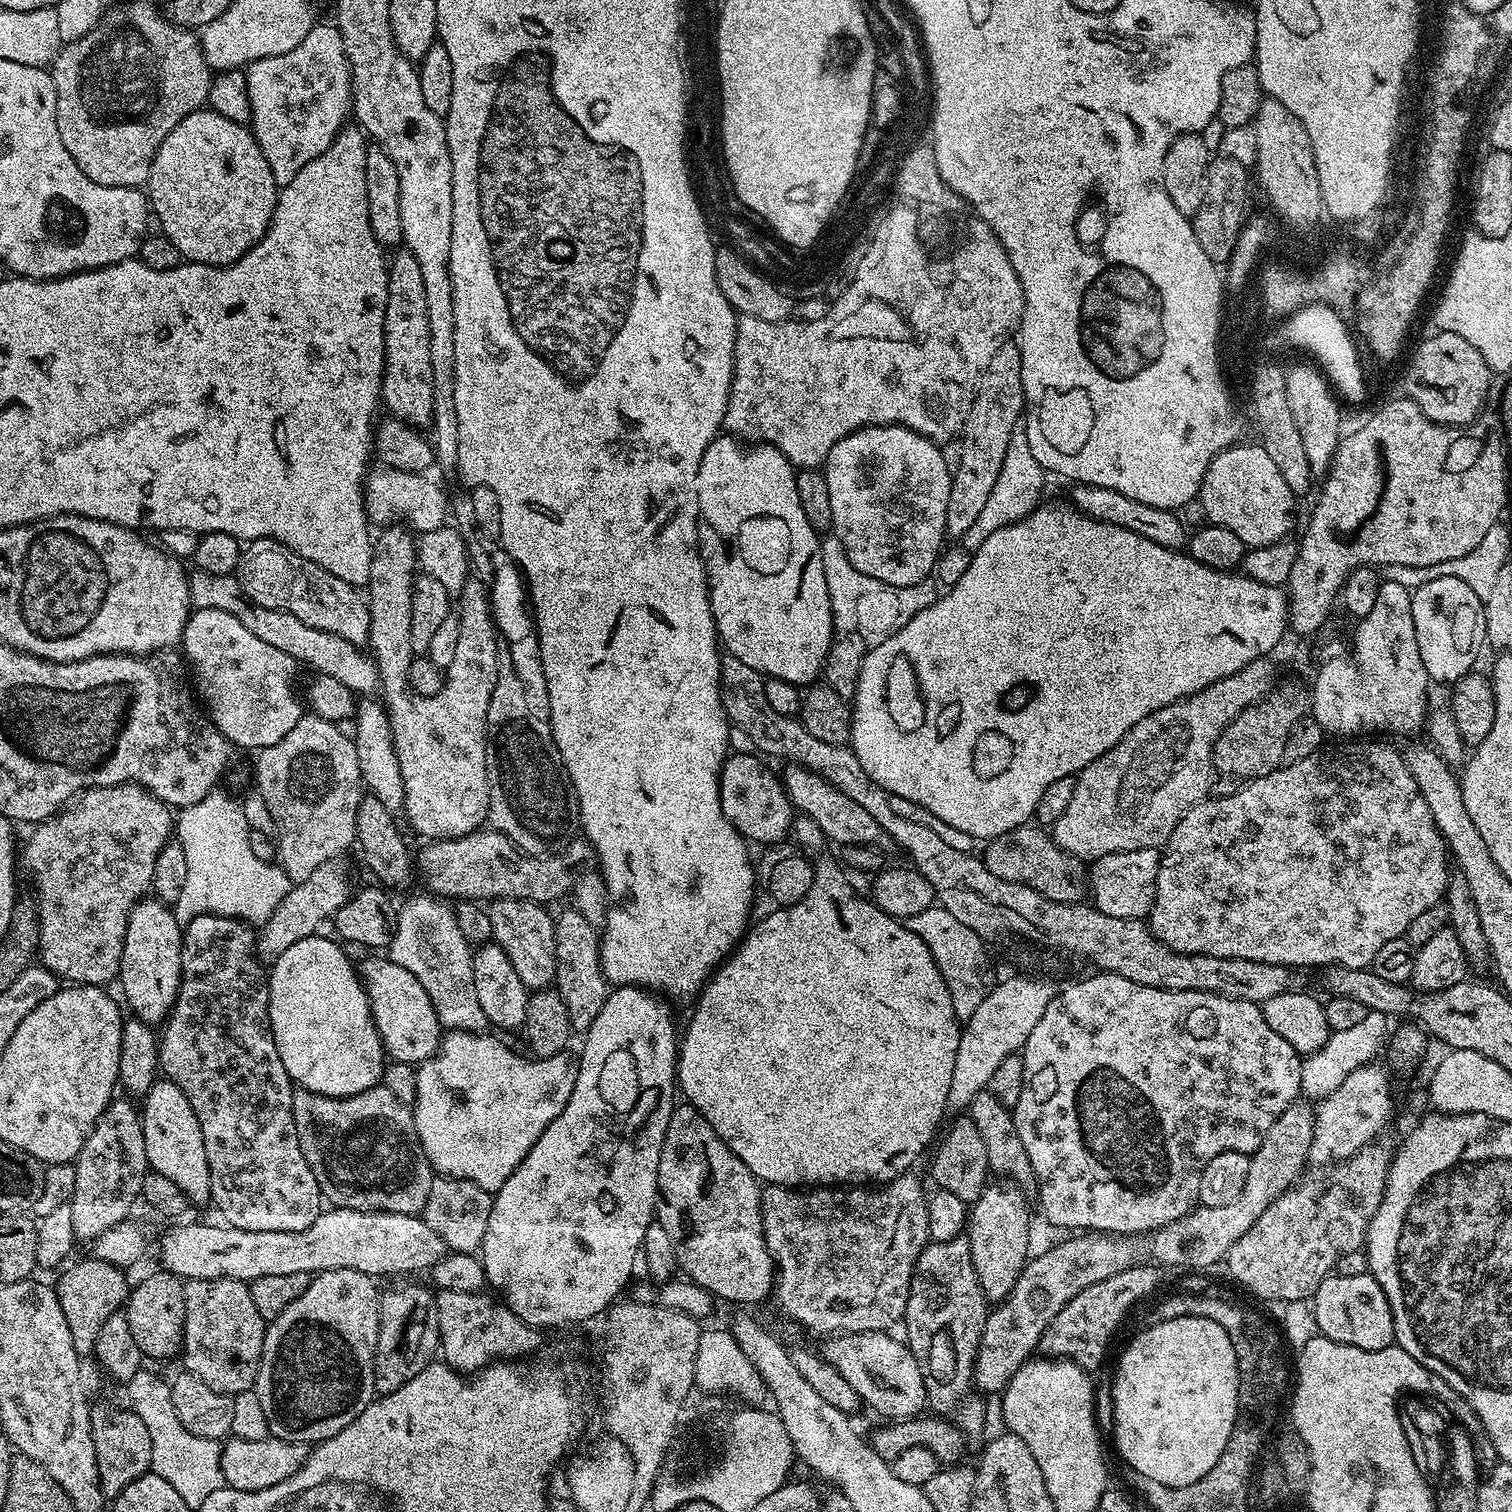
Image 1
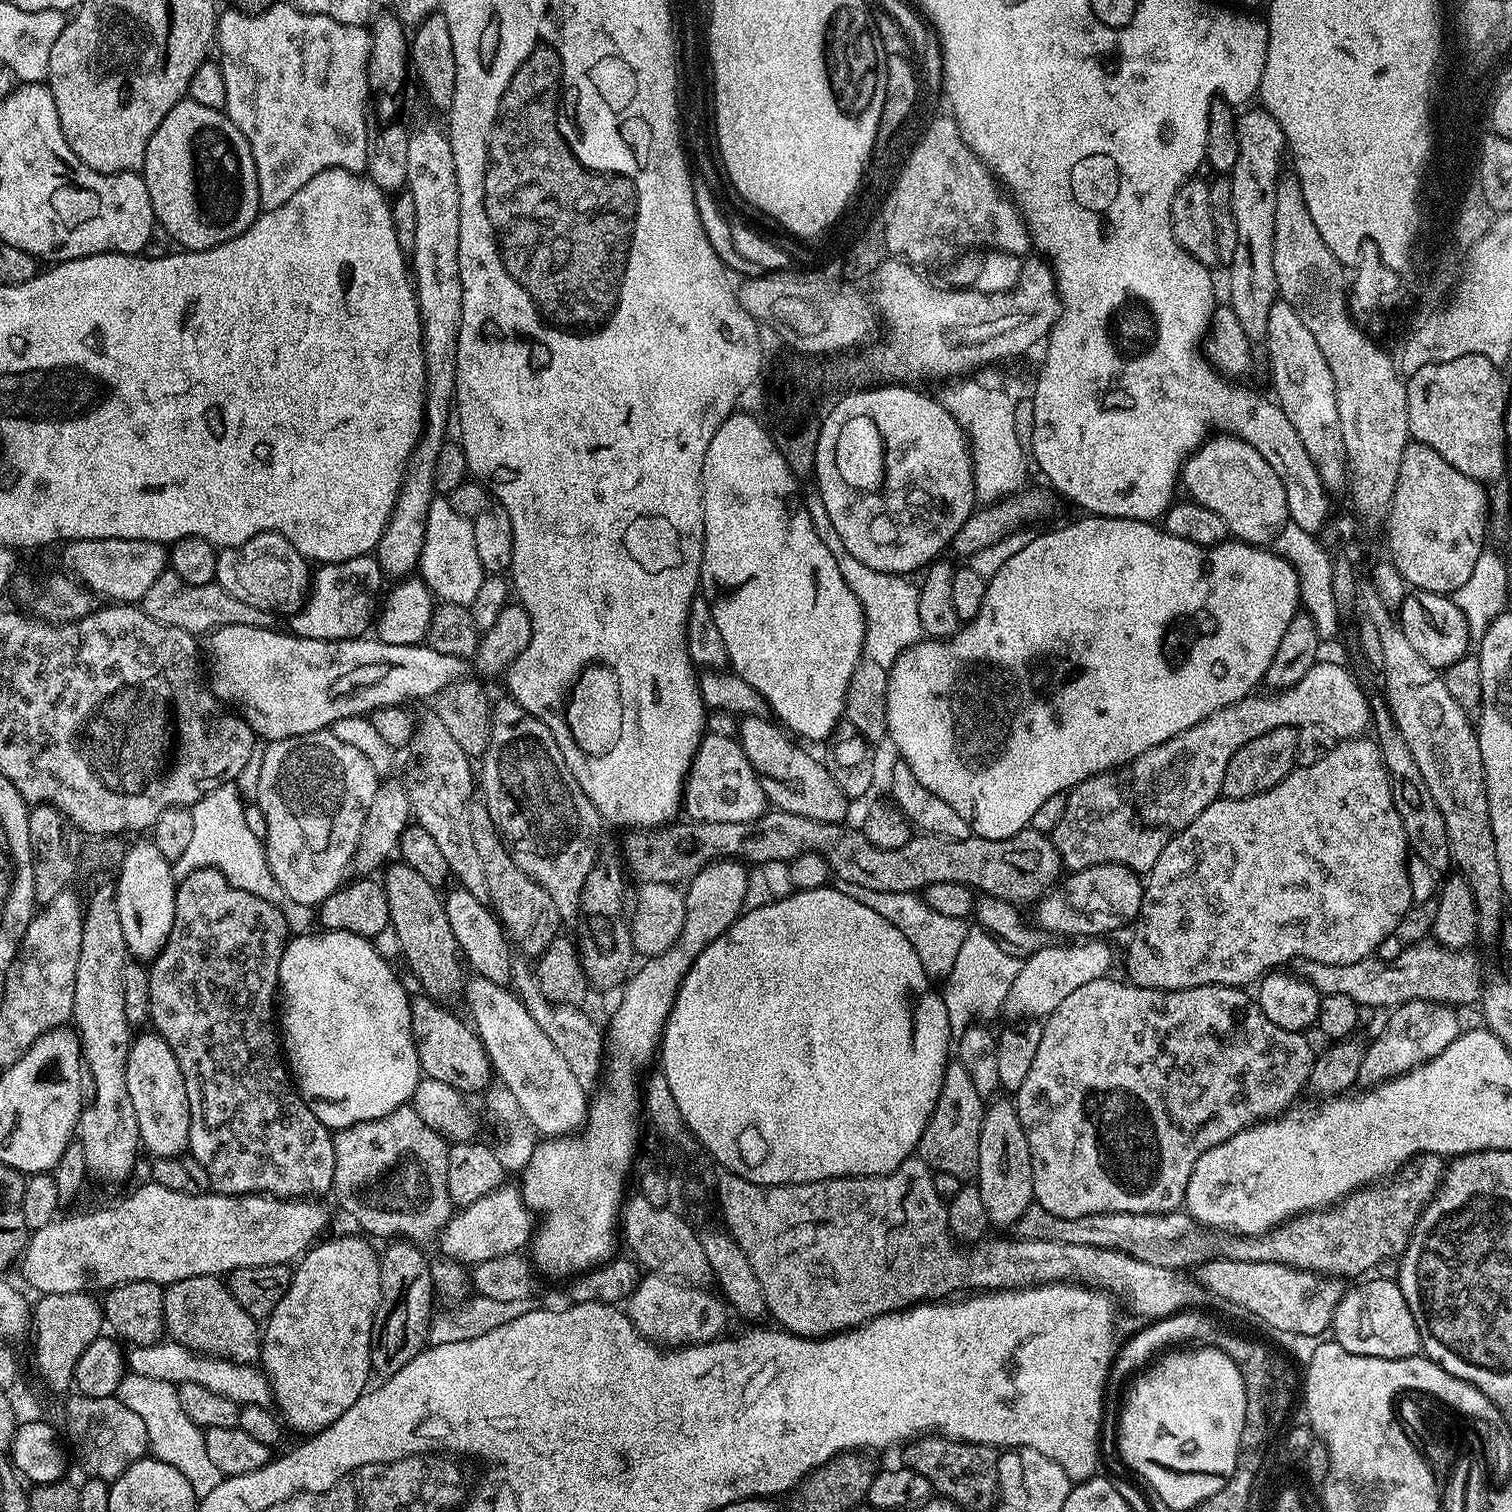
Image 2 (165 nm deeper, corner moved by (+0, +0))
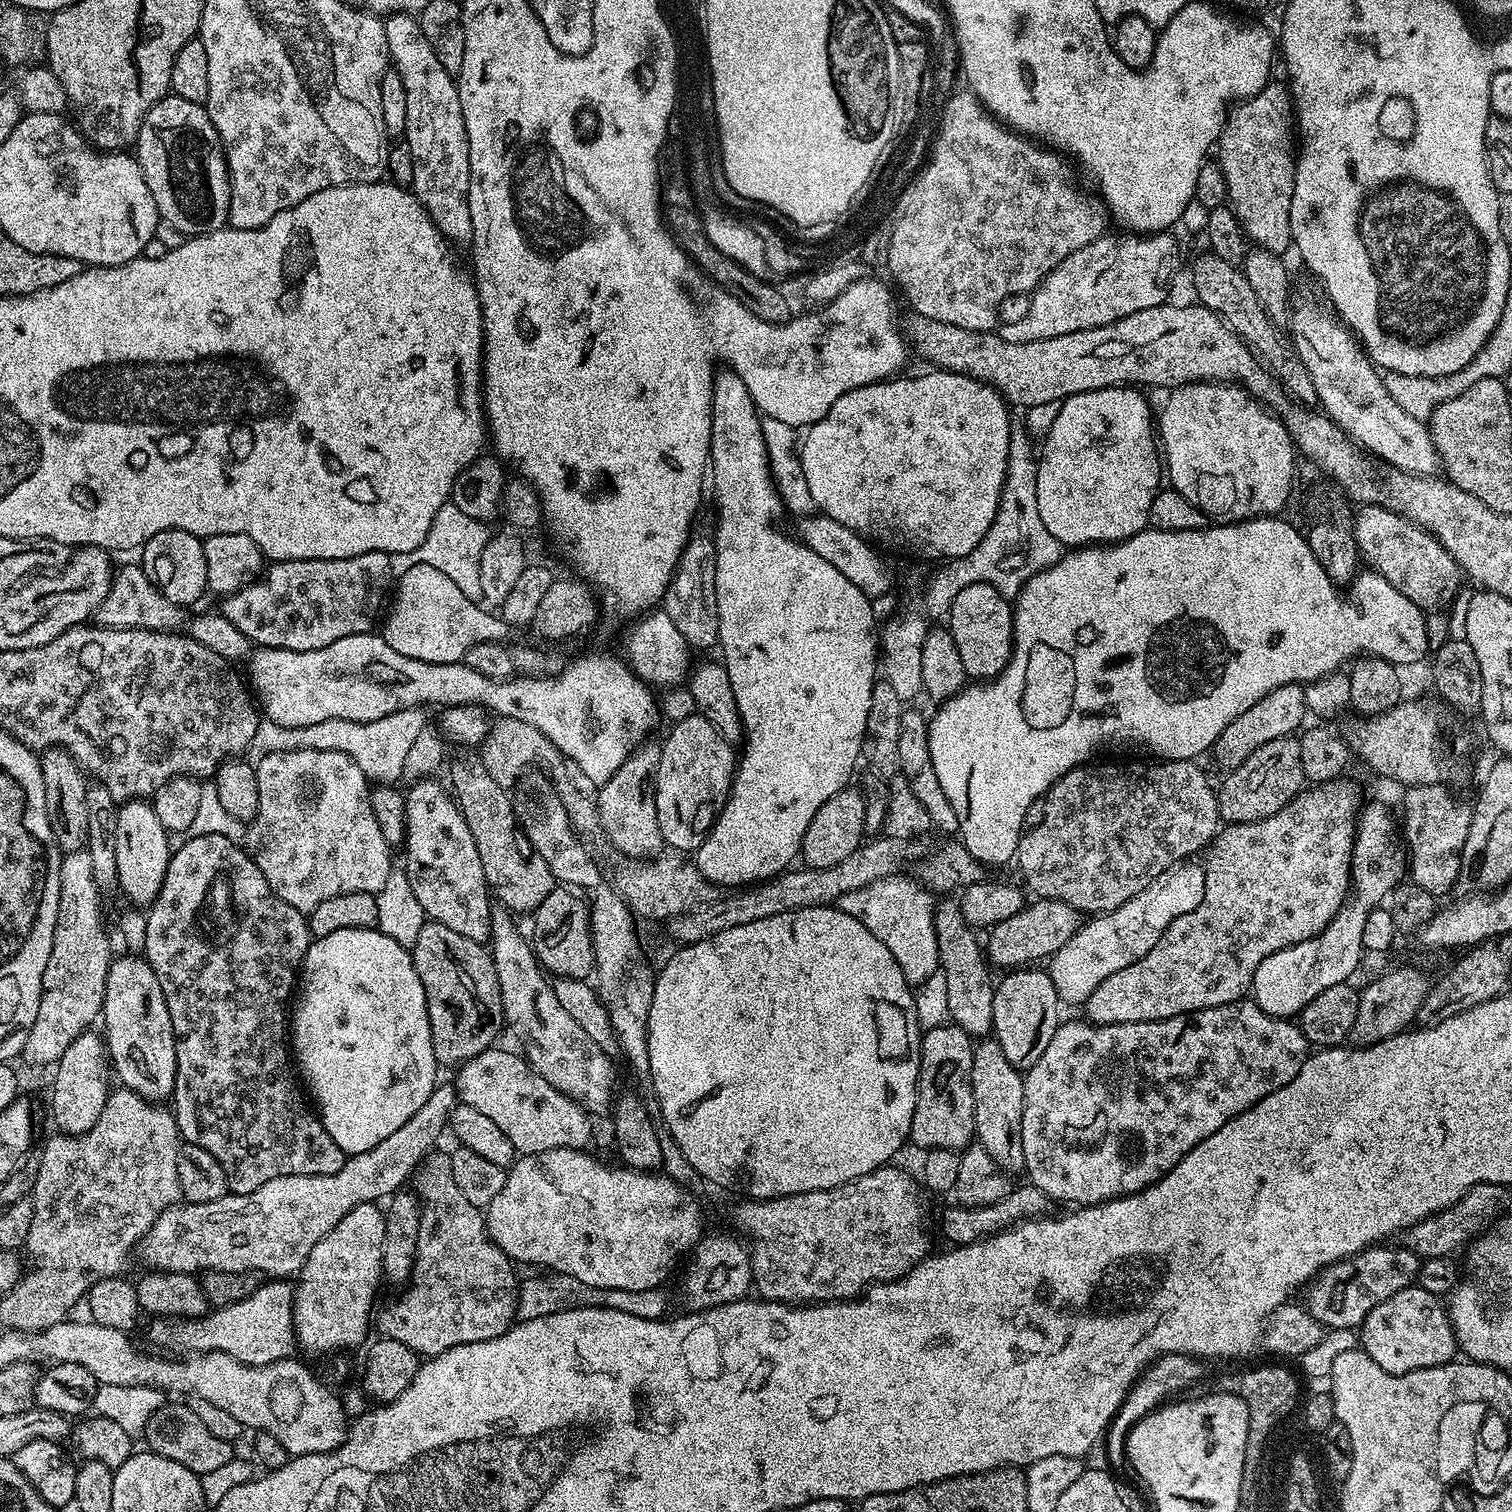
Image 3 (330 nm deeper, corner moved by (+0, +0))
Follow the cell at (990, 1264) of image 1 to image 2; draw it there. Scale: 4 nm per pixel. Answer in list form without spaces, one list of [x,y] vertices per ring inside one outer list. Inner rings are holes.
[[[993,1099],[984,1110],[978,1146],[978,1187],[982,1194],[982,1206],[986,1206],[989,1225],[1012,1226],[1034,1202],[1032,1155],[1015,1103],[1011,1099],[1000,1099]]]

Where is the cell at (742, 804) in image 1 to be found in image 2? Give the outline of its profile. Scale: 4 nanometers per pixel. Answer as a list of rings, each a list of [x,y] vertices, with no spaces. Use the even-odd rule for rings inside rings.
[[[728,736],[700,737],[696,757],[692,760],[692,771],[684,781],[683,811],[688,812],[687,819],[695,822],[742,822],[751,824],[760,819],[766,811],[764,791],[754,766],[742,750],[739,739]]]

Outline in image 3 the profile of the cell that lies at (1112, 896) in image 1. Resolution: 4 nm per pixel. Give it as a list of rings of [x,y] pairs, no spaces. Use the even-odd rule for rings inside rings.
[[[1033,899],[1031,902],[1025,903],[1022,911],[1014,914],[1012,918],[1006,918],[1006,922],[998,922],[987,933],[987,959],[993,965],[995,965],[994,963],[1001,964],[1004,970],[1012,970],[1017,966],[1028,966],[1033,962],[1040,962],[1036,960],[1047,961],[1076,933],[1077,927],[1078,913],[1066,902]]]

